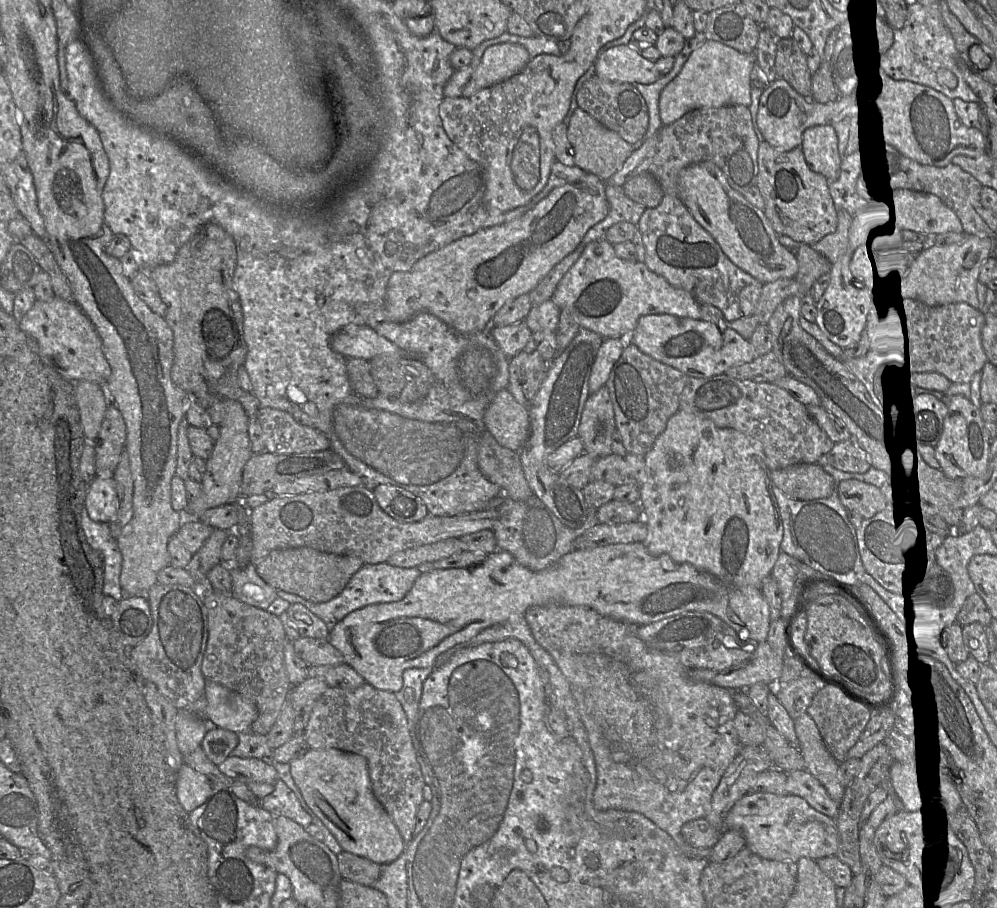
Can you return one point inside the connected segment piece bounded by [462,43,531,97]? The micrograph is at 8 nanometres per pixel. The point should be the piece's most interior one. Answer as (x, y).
(500, 62)

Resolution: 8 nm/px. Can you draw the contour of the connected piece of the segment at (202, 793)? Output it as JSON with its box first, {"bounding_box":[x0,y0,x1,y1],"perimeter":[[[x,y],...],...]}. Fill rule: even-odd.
{"bounding_box":[176,764,212,813],"perimeter":[[[183,764],[176,773],[176,789],[179,802],[190,813],[209,797],[212,783],[204,774]]]}

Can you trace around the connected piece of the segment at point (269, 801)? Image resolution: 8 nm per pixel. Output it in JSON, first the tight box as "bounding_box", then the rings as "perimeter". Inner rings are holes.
{"bounding_box":[260,778,312,827],"perimeter":[[[279,778],[272,793],[260,799],[260,806],[273,816],[284,816],[307,827],[312,823],[311,815],[304,810],[295,793]]]}

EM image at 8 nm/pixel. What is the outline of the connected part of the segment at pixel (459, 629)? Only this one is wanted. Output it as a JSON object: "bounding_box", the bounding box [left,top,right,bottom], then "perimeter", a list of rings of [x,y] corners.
{"bounding_box":[327,542,770,692],"perimeter":[[[634,542],[609,544],[592,549],[573,549],[569,553],[562,556],[555,565],[540,571],[533,571],[527,567],[522,566],[509,552],[500,550],[491,552],[487,555],[486,559],[482,563],[476,566],[422,571],[422,573],[415,580],[411,589],[403,599],[396,602],[370,604],[349,613],[341,621],[336,623],[336,625],[331,630],[329,630],[329,636],[327,640],[333,647],[341,652],[345,664],[355,669],[367,683],[378,689],[386,690],[389,692],[397,692],[403,688],[403,672],[406,669],[415,667],[434,668],[439,663],[443,662],[443,660],[446,660],[458,647],[467,646],[468,642],[470,642],[481,631],[491,626],[504,623],[511,617],[524,617],[527,609],[532,606],[546,605],[585,606],[597,611],[604,616],[636,625],[649,624],[687,611],[706,611],[721,618],[724,622],[735,629],[735,631],[738,632],[740,636],[743,636],[742,638],[749,638],[758,643],[763,642],[767,639],[768,629],[770,625],[770,609],[767,601],[762,594],[761,587],[735,587],[729,585],[708,573],[698,570],[696,567],[689,563],[675,562],[667,554],[653,556],[648,552],[643,542]]]}

